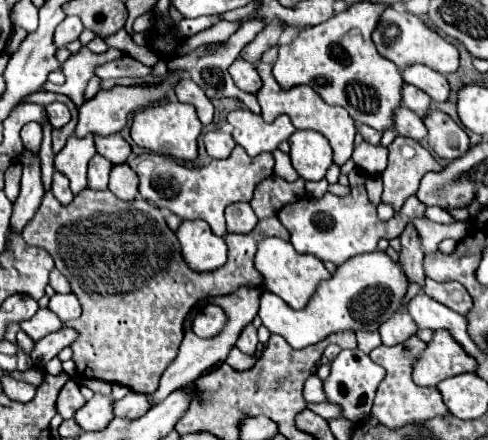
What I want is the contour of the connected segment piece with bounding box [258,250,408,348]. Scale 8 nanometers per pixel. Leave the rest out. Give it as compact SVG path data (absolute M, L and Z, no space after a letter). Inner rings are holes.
M370 252L350 258L346 264L338 266L336 274L332 274L330 280L322 282L312 296L310 304L306 304L304 310L290 308L282 298L276 294L262 294L260 298L260 312L262 324L272 332L286 338L286 342L292 348L306 348L310 344L316 344L324 340L330 334L336 332L376 332L380 324L390 320L394 314L402 312L402 300L408 290L408 278L402 270L400 260L392 260L386 252ZM380 316L380 324L378 324Z

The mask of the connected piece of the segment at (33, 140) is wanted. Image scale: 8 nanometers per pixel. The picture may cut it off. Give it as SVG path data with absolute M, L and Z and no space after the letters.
M30 122L22 128L20 132L22 136L22 142L24 142L24 148L26 150L32 150L32 152L38 152L40 150L40 142L42 142L42 126L38 122Z

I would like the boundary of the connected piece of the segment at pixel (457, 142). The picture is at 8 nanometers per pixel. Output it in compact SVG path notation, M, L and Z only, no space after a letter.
M430 110L424 118L424 124L428 128L428 144L430 150L444 158L454 160L468 152L470 138L462 126L458 126L448 114L440 110Z

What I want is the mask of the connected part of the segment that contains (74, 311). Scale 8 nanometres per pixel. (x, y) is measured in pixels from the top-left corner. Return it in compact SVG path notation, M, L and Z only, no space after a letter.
M70 292L70 294L54 294L54 296L50 298L48 308L50 308L52 312L56 312L62 322L74 320L74 318L78 318L80 312L82 312L82 308L80 308L80 304L78 304L78 298L76 298L72 292Z

